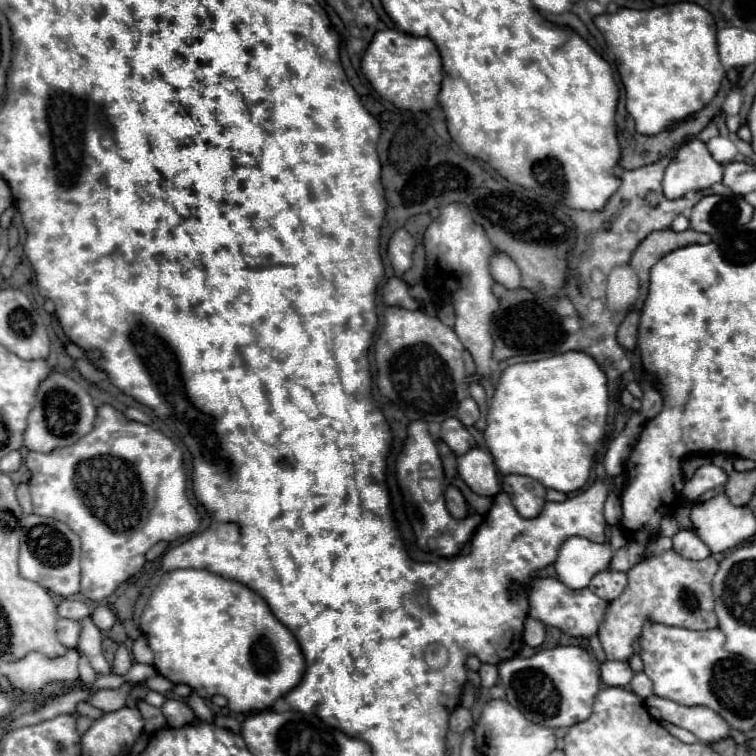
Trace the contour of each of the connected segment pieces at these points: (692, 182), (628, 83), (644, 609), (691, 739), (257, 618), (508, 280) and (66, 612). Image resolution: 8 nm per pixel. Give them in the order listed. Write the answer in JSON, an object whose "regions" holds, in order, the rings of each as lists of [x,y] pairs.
{"regions":[[[[699,139],[687,141],[667,165],[663,177],[663,193],[667,199],[679,199],[689,191],[703,191],[719,183],[723,165],[717,163],[707,145]]],[[[675,3],[639,11],[639,9],[620,8],[617,13],[605,13],[595,17],[597,29],[603,33],[609,51],[615,57],[617,71],[621,75],[625,97],[627,97],[627,113],[635,121],[635,131],[641,135],[657,135],[669,123],[685,119],[695,111],[703,109],[717,93],[721,79],[725,75],[723,65],[719,63],[719,55],[715,51],[715,21],[709,11],[695,3]]],[[[673,549],[651,555],[629,569],[629,583],[625,591],[613,599],[607,607],[607,615],[599,627],[599,639],[609,661],[629,661],[633,655],[633,643],[641,637],[643,623],[663,623],[687,629],[711,629],[717,627],[713,613],[711,579],[717,571],[713,557],[691,561],[675,553]]],[[[661,721],[661,725],[663,725],[671,735],[675,735],[679,741],[683,741],[683,743],[695,743],[695,741],[697,741],[697,739],[695,739],[695,735],[693,735],[691,731],[687,731],[687,729],[675,727],[675,725],[667,723],[667,721]]],[[[175,569],[175,571],[169,571],[167,575],[163,575],[163,583],[159,583],[159,587],[155,587],[151,599],[147,601],[147,607],[143,609],[141,631],[147,637],[147,643],[149,643],[151,651],[153,651],[153,655],[155,655],[155,669],[165,679],[169,679],[171,683],[185,683],[185,685],[189,685],[203,699],[209,699],[213,695],[223,695],[227,699],[227,707],[233,713],[253,713],[253,711],[269,709],[275,703],[275,699],[279,699],[287,691],[291,691],[291,687],[295,687],[301,681],[301,677],[303,677],[303,653],[301,653],[299,645],[295,643],[295,637],[291,635],[291,631],[287,631],[287,627],[283,627],[283,623],[279,623],[275,619],[275,615],[267,607],[265,599],[259,597],[255,591],[251,591],[247,585],[243,585],[239,581],[233,581],[233,579],[225,579],[225,577],[209,573],[209,571]]],[[[493,255],[491,257],[491,275],[497,283],[501,283],[507,289],[521,287],[521,273],[519,273],[517,265],[507,255]]],[[[63,599],[57,605],[57,611],[59,611],[59,617],[67,617],[73,621],[81,621],[89,615],[89,607],[81,601],[75,601],[75,599]]]]}

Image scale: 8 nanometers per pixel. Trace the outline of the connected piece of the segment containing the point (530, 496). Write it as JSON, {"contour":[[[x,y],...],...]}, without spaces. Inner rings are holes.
{"contour":[[[505,475],[503,491],[511,497],[517,513],[525,519],[537,517],[545,505],[547,489],[539,481],[525,475]]]}

